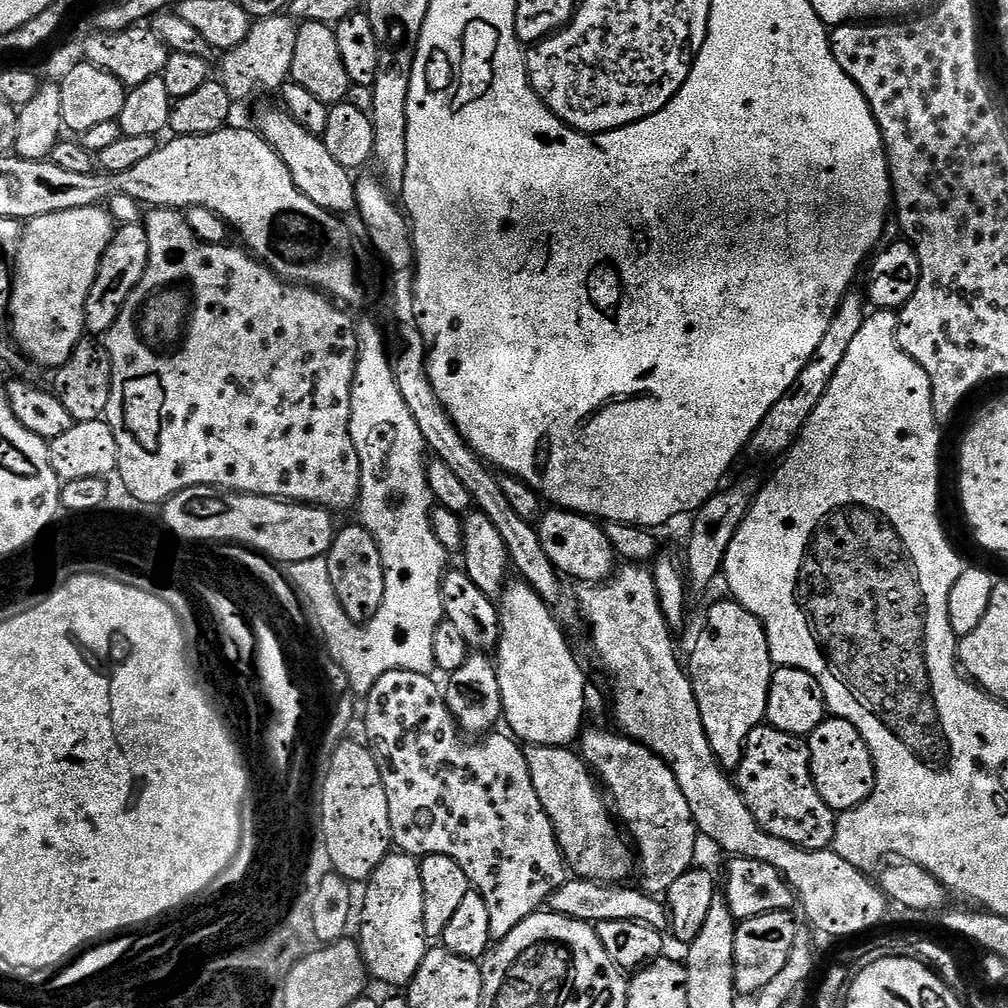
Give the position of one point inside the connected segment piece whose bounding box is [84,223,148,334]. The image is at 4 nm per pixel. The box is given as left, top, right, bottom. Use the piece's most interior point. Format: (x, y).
(124, 261)

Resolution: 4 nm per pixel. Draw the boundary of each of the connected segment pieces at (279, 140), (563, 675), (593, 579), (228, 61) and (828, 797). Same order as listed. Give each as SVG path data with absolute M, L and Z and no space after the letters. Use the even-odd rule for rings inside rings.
M272 104L255 105L256 124L255 131L259 132L260 137L266 141L282 158L286 170L290 170L290 178L294 178L294 186L314 202L314 206L325 208L328 212L345 214L344 212L355 213L356 206L356 180L353 173L347 168L338 166L326 150L323 139L317 133L306 130L287 110Z
M512 578L505 583L498 607L500 640L494 649L494 660L502 690L502 720L505 725L508 723L507 731L528 746L571 745L585 727L584 672L552 613L555 611L523 578Z
M553 507L548 511L552 512L541 518L538 531L542 550L556 571L565 577L573 576L576 580L584 580L580 582L588 586L607 580L617 567L618 557L606 538L603 527L593 517L567 512L565 508Z
M277 14L257 19L250 34L236 48L223 53L224 65L220 68L218 79L226 94L234 102L255 101L259 92L272 92L283 89L289 83L294 62L294 42L296 41L297 21L291 15Z
M826 718L806 740L810 750L812 777L818 794L837 813L848 812L868 797L876 785L876 771L870 750L850 722Z

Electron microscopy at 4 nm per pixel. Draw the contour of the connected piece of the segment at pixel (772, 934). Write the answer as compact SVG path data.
M791 911L771 912L739 921L734 938L734 974L736 991L741 997L755 997L786 966L790 950L794 950L794 938L798 934L796 920Z

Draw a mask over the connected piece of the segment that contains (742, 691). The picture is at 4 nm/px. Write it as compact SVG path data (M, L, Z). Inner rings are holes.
M723 599L709 610L708 621L692 648L692 657L686 660L686 671L692 682L694 698L698 702L698 714L702 714L702 726L706 730L710 750L714 750L716 761L725 770L735 770L740 767L744 757L744 744L750 734L765 723L774 665L762 622L735 600Z

